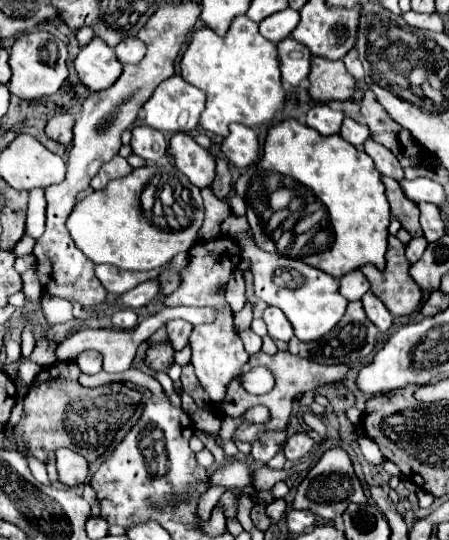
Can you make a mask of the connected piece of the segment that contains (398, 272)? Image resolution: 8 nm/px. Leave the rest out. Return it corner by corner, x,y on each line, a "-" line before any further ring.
388,237
388,251
386,251
386,267
380,271
378,267
360,267
360,271
370,281
370,291
388,307
392,315
410,315
418,309
422,299
422,289
408,275
408,259
404,257
404,245
396,237

